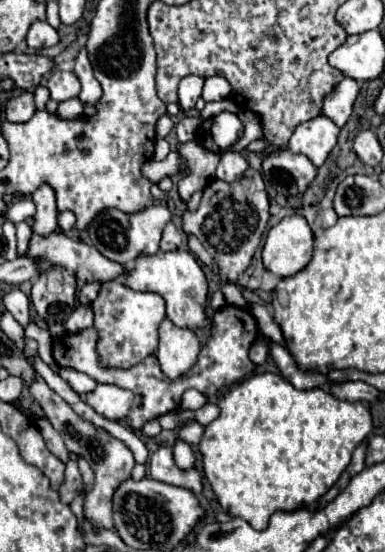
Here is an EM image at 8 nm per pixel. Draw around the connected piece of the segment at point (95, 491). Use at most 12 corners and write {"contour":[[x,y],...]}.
{"contour":[[40,375],[30,393],[84,457],[94,485],[84,515],[96,529],[116,531],[112,495],[134,467],[132,451],[106,429],[82,419]]}

